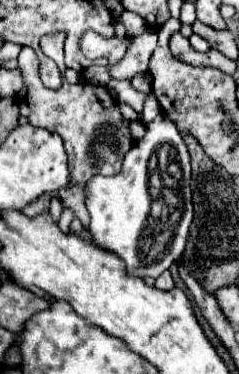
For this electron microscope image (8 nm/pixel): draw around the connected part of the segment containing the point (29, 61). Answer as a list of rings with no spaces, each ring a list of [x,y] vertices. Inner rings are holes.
[[[23,47],[17,63],[19,63],[17,69],[23,75],[23,88],[18,92],[21,97],[21,101],[19,101],[21,115],[25,115],[33,127],[43,127],[43,129],[49,129],[55,133],[63,133],[65,151],[69,155],[69,171],[71,171],[71,179],[73,179],[73,187],[54,191],[49,194],[50,197],[48,197],[48,193],[43,194],[37,203],[27,205],[23,209],[23,213],[30,218],[35,218],[43,212],[49,211],[51,197],[56,197],[65,209],[71,209],[75,213],[75,217],[87,227],[89,213],[85,207],[85,187],[93,175],[101,173],[103,165],[113,165],[115,167],[113,175],[119,173],[125,151],[129,151],[133,147],[129,121],[121,115],[119,101],[105,87],[91,85],[91,83],[69,85],[67,81],[63,81],[63,85],[59,89],[55,89],[55,91],[47,89],[39,79],[39,61],[31,47]]]

